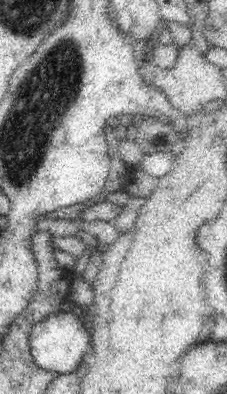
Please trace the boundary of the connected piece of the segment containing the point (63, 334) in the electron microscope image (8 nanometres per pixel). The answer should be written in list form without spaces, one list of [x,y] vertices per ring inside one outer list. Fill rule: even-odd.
[[[58,312],[56,315],[46,317],[44,321],[36,322],[31,327],[30,337],[28,337],[30,356],[36,368],[46,372],[55,372],[58,375],[75,371],[82,362],[89,359],[88,354],[92,346],[87,327],[84,320],[74,313]]]

